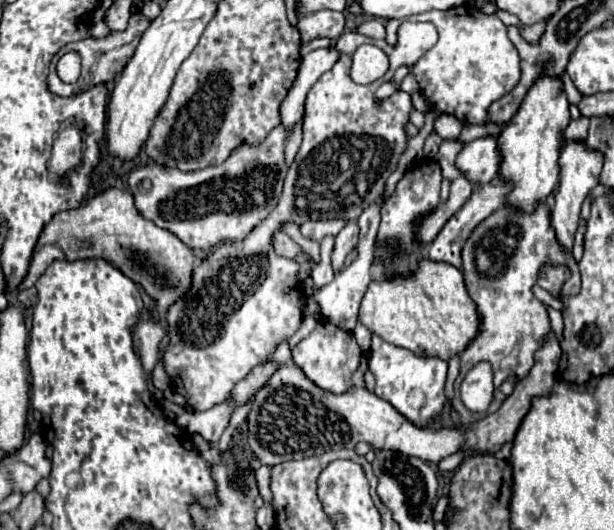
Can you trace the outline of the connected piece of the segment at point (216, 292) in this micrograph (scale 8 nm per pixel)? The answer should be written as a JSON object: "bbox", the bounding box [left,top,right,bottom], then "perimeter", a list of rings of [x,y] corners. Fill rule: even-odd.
{"bbox":[165,21,435,411],"perimeter":[[[405,21],[401,25],[401,39],[395,47],[353,31],[343,33],[337,39],[337,49],[343,51],[343,57],[309,89],[303,119],[303,143],[289,167],[277,207],[243,241],[221,243],[207,259],[203,259],[193,273],[189,293],[167,311],[171,345],[165,353],[165,371],[175,381],[175,391],[181,393],[195,411],[211,409],[227,399],[237,381],[249,375],[255,365],[265,363],[277,343],[289,339],[301,327],[303,295],[301,281],[297,279],[299,263],[275,253],[271,243],[273,235],[289,221],[353,221],[365,207],[381,197],[387,177],[397,169],[399,157],[407,149],[405,125],[409,123],[413,103],[409,93],[379,101],[375,91],[381,83],[393,77],[397,67],[415,63],[435,43],[435,25],[415,21]],[[363,43],[379,45],[391,61],[385,77],[369,85],[357,85],[349,77],[351,55]]]}

